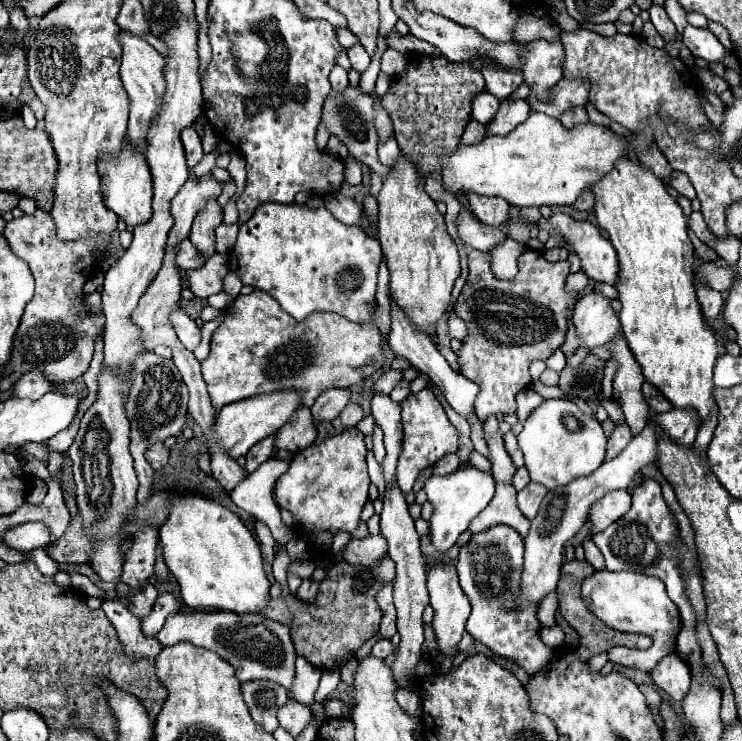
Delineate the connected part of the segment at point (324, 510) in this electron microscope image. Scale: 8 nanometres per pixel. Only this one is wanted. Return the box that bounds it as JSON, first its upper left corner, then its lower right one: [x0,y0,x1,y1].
[276,428,368,546]

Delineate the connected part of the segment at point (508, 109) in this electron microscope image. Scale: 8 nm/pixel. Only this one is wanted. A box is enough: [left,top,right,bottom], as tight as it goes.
[486,96,530,136]

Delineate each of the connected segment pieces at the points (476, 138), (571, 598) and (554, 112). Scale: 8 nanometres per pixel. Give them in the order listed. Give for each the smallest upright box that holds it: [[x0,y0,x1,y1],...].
[[460,118,484,146],[558,560,652,662],[528,78,590,118]]

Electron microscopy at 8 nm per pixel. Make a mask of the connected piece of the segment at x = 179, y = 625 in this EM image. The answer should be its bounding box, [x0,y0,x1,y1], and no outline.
[156,612,296,690]

